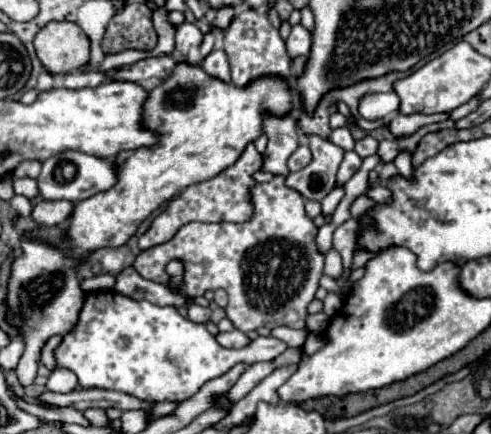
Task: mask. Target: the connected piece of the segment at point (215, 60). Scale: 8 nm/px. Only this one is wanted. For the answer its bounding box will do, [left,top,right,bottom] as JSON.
[201,48,231,82]

